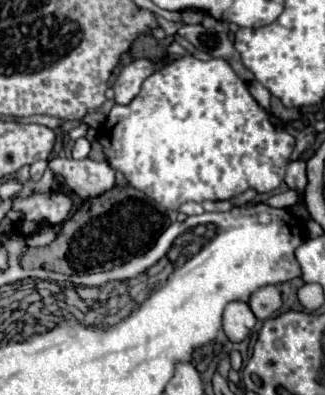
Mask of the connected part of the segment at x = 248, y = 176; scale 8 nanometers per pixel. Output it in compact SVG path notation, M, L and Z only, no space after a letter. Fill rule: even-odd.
M183 56L163 70L151 74L141 92L127 106L113 106L107 120L117 120L107 134L105 156L111 168L121 170L129 186L161 204L165 210L179 210L181 204L205 200L231 200L249 188L257 192L273 192L285 176L295 138L271 124L269 114L253 100L247 84L237 78L223 58L207 62Z

